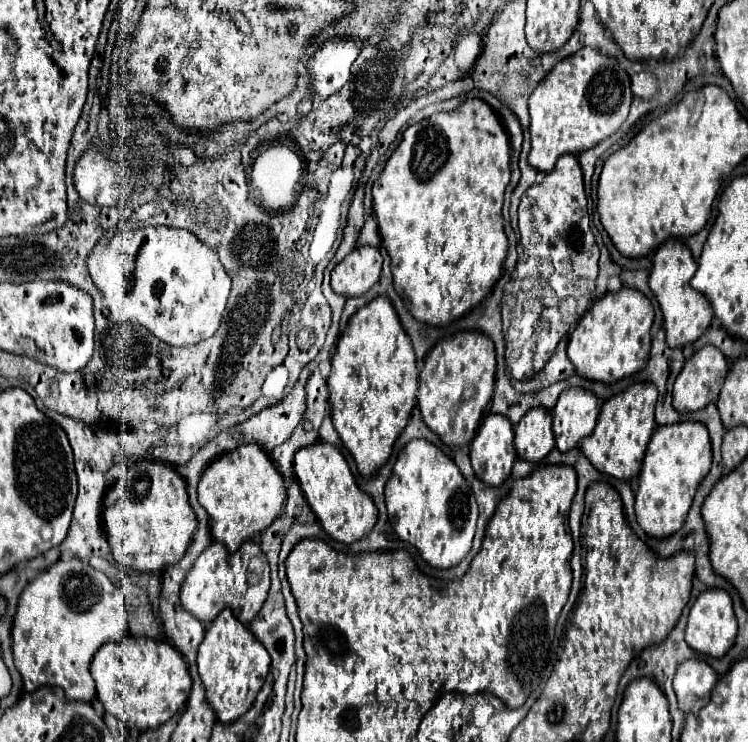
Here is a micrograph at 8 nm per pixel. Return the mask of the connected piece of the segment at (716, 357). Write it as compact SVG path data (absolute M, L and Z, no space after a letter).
M707 345L699 349L689 361L685 361L683 371L677 375L673 385L673 405L677 411L699 411L717 399L719 389L727 377L729 365L725 355Z

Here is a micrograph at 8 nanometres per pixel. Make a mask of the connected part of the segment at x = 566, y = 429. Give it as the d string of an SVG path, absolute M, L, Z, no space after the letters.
M567 389L555 405L553 433L555 445L561 453L567 453L579 445L579 441L593 433L599 417L599 399L585 389Z

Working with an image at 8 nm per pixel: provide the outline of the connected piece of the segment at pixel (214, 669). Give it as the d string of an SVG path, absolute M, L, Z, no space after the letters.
M223 611L211 623L203 643L199 645L197 665L207 691L207 701L217 719L223 723L233 723L251 709L269 673L271 657L261 641L243 623L239 623L229 611Z

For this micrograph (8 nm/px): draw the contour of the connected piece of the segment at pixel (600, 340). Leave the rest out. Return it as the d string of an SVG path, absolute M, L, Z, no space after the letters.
M623 287L617 293L605 293L581 317L579 329L571 333L567 345L569 361L583 379L601 381L607 385L621 381L647 365L652 343L649 335L652 323L653 305L641 291Z

